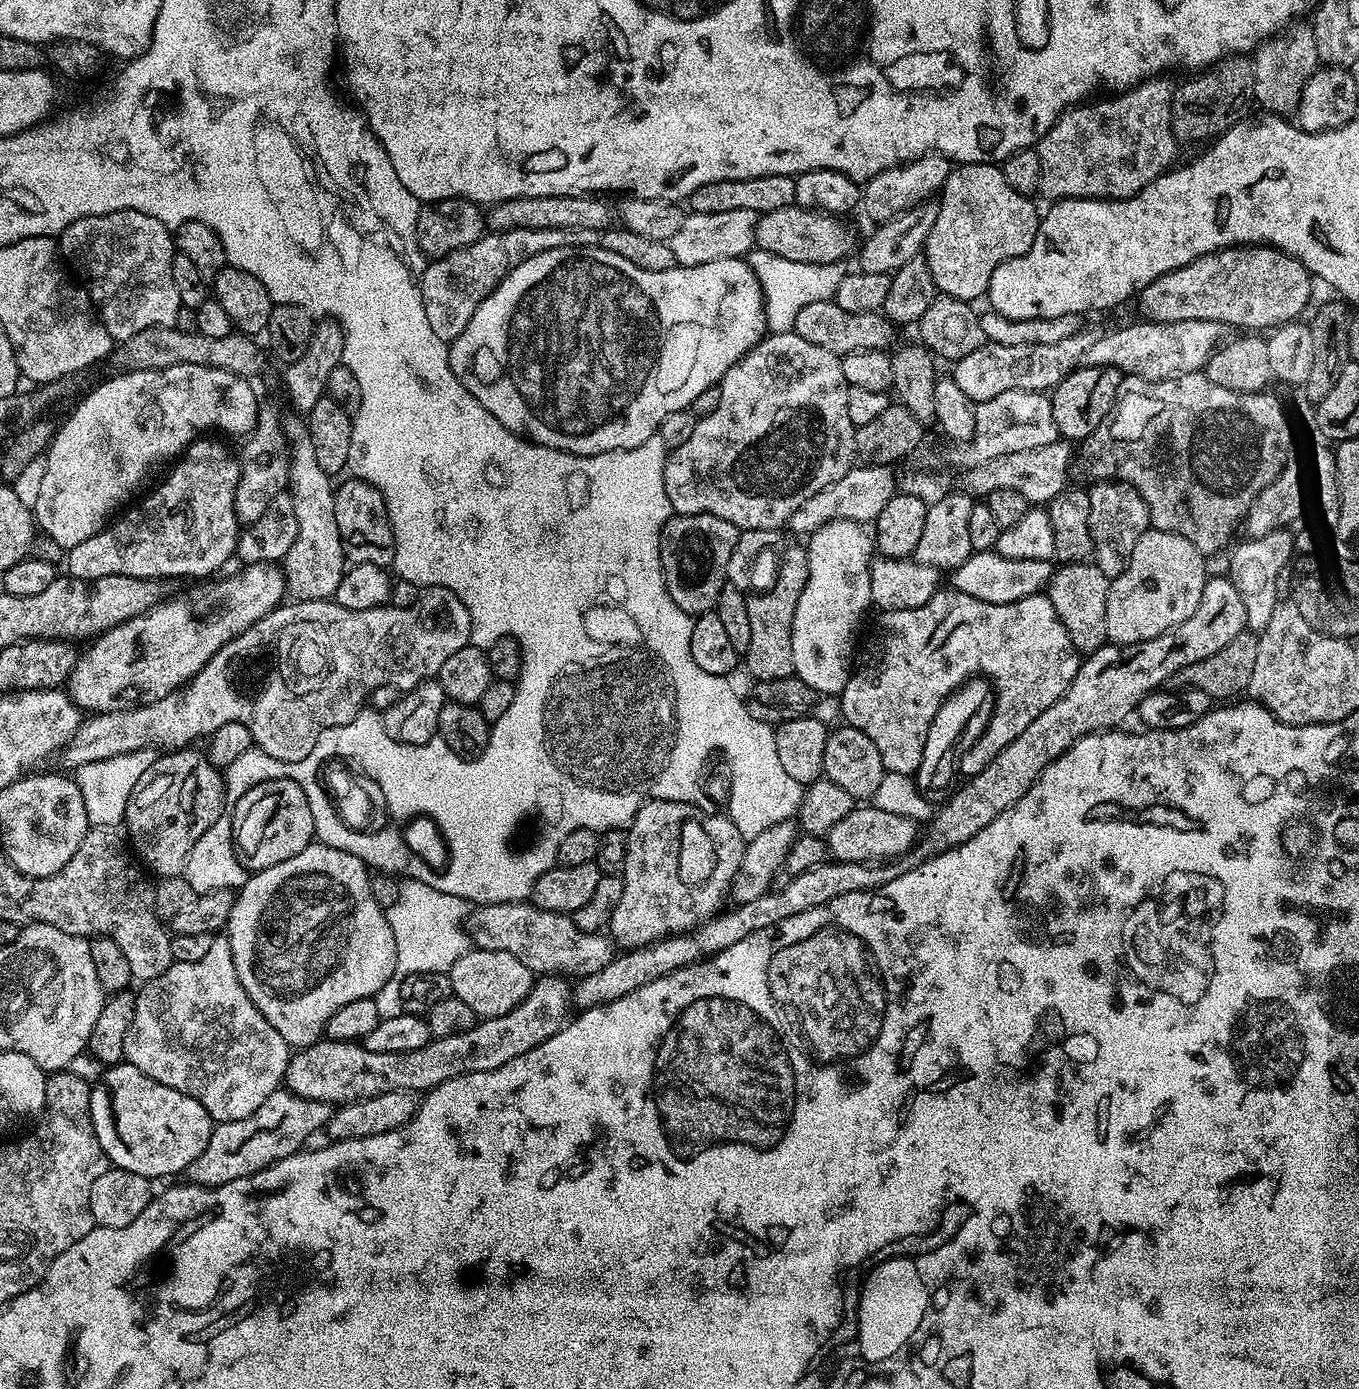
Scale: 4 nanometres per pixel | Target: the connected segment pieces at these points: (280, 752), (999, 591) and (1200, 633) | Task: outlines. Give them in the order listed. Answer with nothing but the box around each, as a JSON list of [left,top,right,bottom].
[[58,587,472,770],[951,551,1054,604],[573,574,1246,1010]]

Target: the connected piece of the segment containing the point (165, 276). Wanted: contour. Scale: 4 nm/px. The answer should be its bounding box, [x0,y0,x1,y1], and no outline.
[58,208,181,341]

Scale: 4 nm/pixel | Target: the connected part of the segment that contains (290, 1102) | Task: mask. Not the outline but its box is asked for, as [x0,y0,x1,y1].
[186,1090,334,1188]

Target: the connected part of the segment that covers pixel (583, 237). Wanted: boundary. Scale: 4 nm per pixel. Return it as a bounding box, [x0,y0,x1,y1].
[420,228,601,342]

